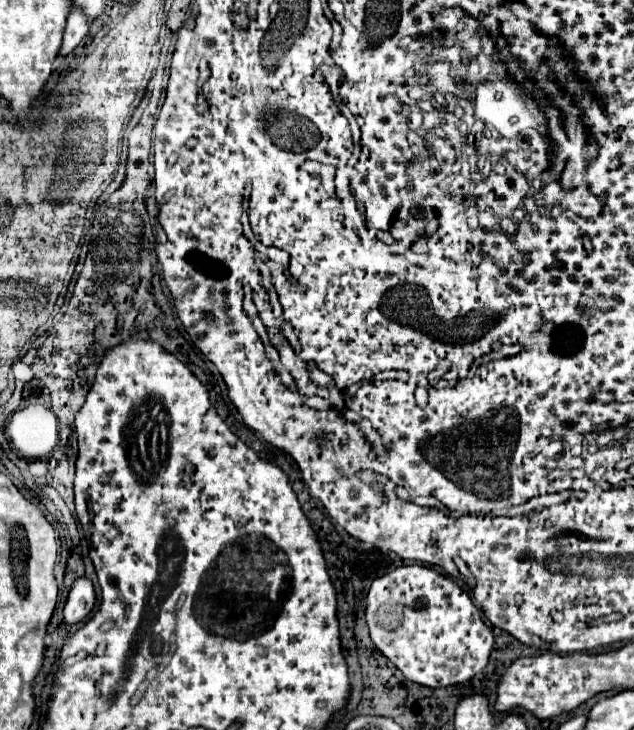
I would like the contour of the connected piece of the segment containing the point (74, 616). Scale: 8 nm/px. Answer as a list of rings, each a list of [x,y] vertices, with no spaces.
[[[76,578],[70,586],[66,604],[64,604],[64,620],[68,624],[76,624],[80,620],[84,620],[92,608],[94,608],[96,596],[94,596],[94,588],[92,582],[88,578]]]

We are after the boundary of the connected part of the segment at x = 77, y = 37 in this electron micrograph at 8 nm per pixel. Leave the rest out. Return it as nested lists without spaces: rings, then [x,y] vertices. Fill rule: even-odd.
[[[74,8],[68,14],[68,22],[66,22],[66,30],[64,30],[64,40],[60,46],[60,56],[68,56],[70,52],[74,52],[74,48],[84,40],[84,36],[88,34],[88,26],[90,22],[84,20],[84,14]]]

